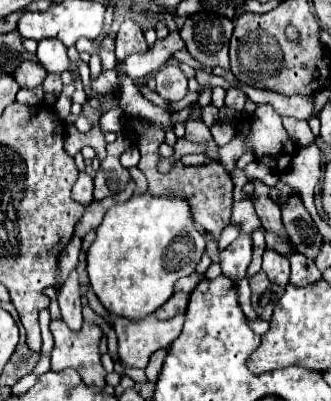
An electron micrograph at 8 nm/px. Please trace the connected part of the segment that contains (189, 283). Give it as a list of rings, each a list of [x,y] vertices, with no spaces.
[[[192,273],[192,275],[184,277],[184,279],[180,279],[180,281],[176,283],[174,291],[184,291],[184,293],[188,293],[188,291],[192,291],[192,289],[196,287],[196,283],[198,283],[198,281],[200,281],[200,279],[198,279],[198,275],[196,275],[196,273]]]

